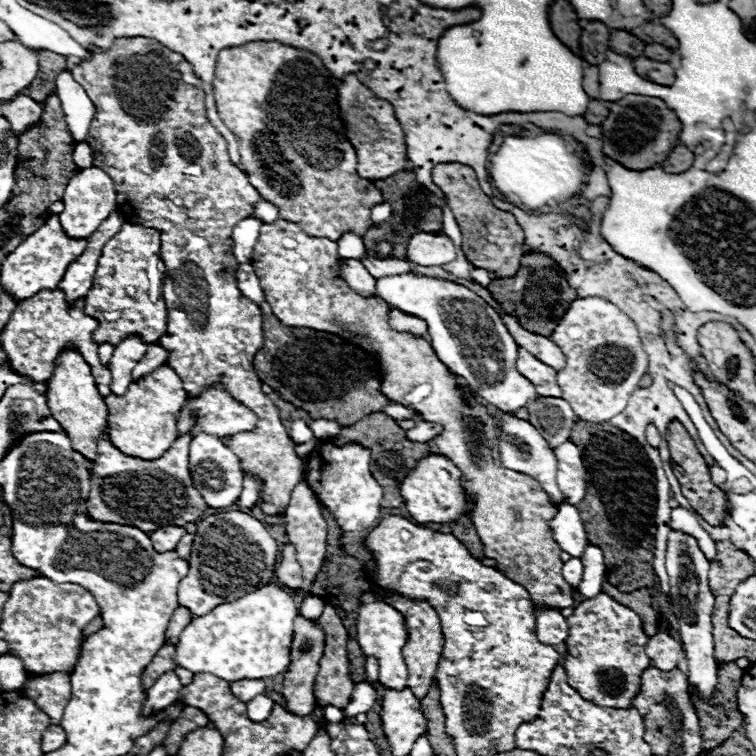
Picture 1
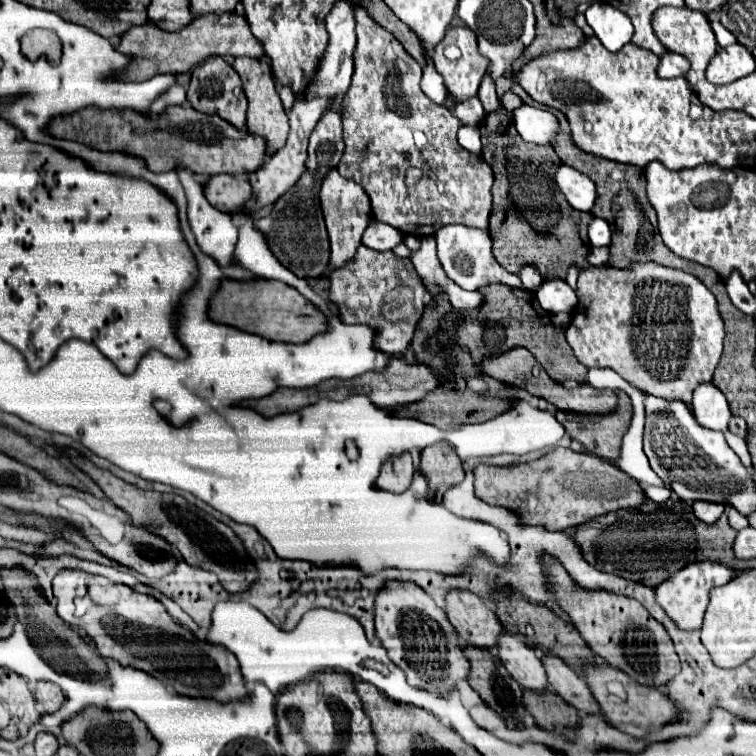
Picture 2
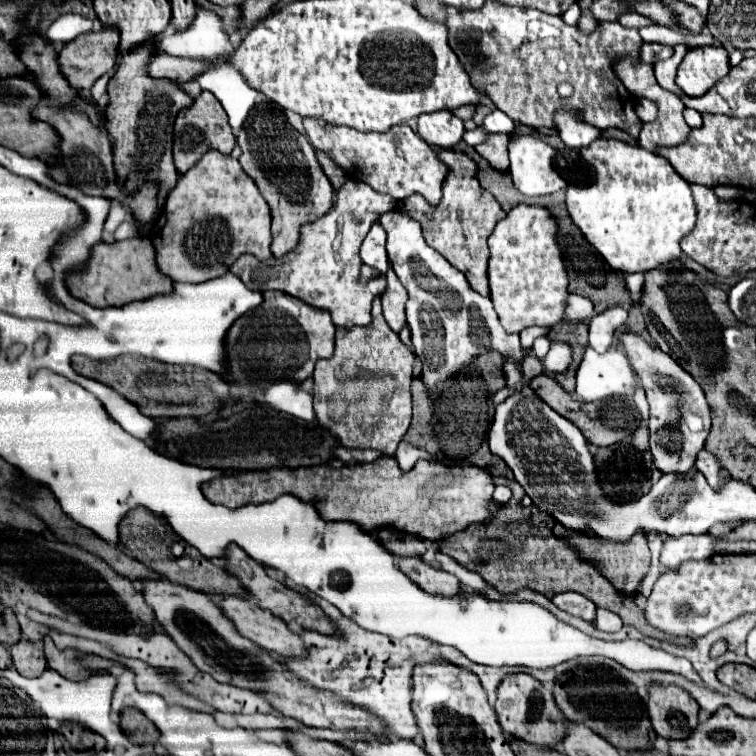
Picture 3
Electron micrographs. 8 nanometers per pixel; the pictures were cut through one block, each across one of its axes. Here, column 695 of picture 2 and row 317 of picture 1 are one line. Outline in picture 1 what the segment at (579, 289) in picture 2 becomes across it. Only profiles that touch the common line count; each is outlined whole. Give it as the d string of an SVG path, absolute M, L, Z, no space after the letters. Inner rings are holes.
M278 218L260 228L250 264L260 278L266 302L284 326L330 332L360 346L378 364L380 392L388 400L410 406L420 420L444 426L432 444L462 472L460 482L472 504L470 520L482 540L484 556L496 560L496 568L506 578L520 582L532 594L534 606L554 610L572 606L572 588L560 574L562 550L550 530L550 520L558 512L556 504L532 476L500 466L500 424L476 396L464 400L456 376L436 358L430 342L394 330L388 324L392 308L384 300L364 298L346 284L338 270L336 242L308 236L296 224Z

